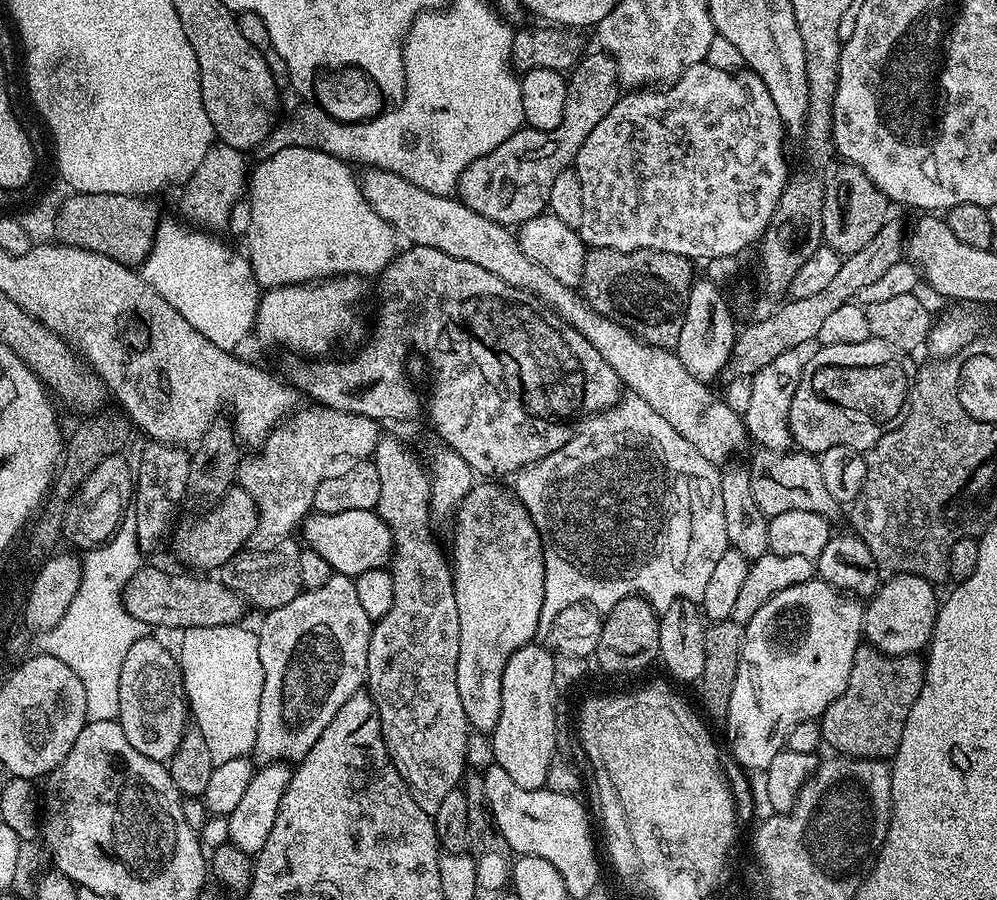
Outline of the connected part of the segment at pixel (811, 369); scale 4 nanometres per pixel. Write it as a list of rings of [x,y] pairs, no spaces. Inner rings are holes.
[[[875,338],[853,344],[826,344],[817,349],[812,357],[804,360],[798,390],[794,390],[794,398],[790,398],[788,403],[788,429],[792,444],[799,451],[819,454],[830,450],[830,446],[867,450],[876,445],[882,434],[902,426],[912,399],[912,386],[918,375],[911,355],[901,354]]]

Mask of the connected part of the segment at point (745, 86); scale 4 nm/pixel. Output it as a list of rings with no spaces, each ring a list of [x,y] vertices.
[[[703,62],[690,67],[681,74],[679,80],[675,83],[669,83],[667,86],[657,87],[655,90],[628,90],[621,95],[620,101],[610,110],[610,114],[606,114],[606,118],[602,118],[602,122],[598,122],[598,126],[594,126],[594,130],[590,130],[590,138],[586,138],[586,142],[582,142],[582,150],[578,150],[574,170],[578,174],[578,182],[582,182],[582,198],[584,199],[584,209],[582,210],[582,222],[579,226],[580,239],[584,241],[588,248],[609,248],[610,250],[618,250],[619,252],[637,252],[638,250],[646,250],[653,248],[654,250],[662,250],[670,254],[678,254],[685,256],[687,260],[693,262],[707,262],[714,259],[726,259],[728,257],[739,257],[739,252],[744,252],[748,247],[755,245],[757,241],[764,235],[768,229],[770,218],[774,214],[774,210],[780,201],[780,195],[784,193],[784,188],[788,185],[790,173],[788,173],[788,160],[784,157],[784,140],[786,141],[786,133],[784,131],[784,123],[778,114],[778,106],[774,106],[774,98],[770,98],[770,90],[766,90],[766,86],[762,82],[762,78],[758,78],[755,74],[747,70],[741,70],[737,76],[732,76],[729,70],[718,70],[714,65]]]

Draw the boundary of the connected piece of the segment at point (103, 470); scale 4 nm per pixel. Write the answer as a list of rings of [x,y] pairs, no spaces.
[[[123,455],[107,456],[98,462],[94,474],[82,482],[76,491],[72,504],[68,508],[68,516],[64,520],[63,535],[72,544],[77,544],[80,550],[95,548],[108,540],[120,529],[120,519],[124,511],[133,503],[134,472],[124,461]]]

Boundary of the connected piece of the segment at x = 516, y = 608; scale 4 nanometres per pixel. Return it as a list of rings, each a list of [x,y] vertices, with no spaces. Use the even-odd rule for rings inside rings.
[[[476,482],[472,488],[461,500],[461,504],[457,507],[454,513],[454,521],[456,520],[456,529],[452,532],[452,552],[450,548],[450,567],[452,569],[452,585],[454,586],[454,602],[458,602],[458,626],[460,627],[460,633],[458,634],[458,666],[456,667],[456,673],[458,674],[458,698],[462,698],[462,710],[466,710],[466,718],[469,725],[473,729],[476,728],[484,734],[491,734],[496,728],[496,723],[502,712],[502,670],[506,670],[506,662],[510,658],[510,654],[514,654],[514,650],[518,650],[522,646],[533,643],[537,639],[540,632],[540,615],[542,614],[542,598],[544,597],[544,547],[540,541],[540,531],[536,529],[536,523],[530,518],[530,514],[526,510],[526,506],[522,503],[518,497],[516,497],[515,491],[503,488],[503,483],[500,482]]]

